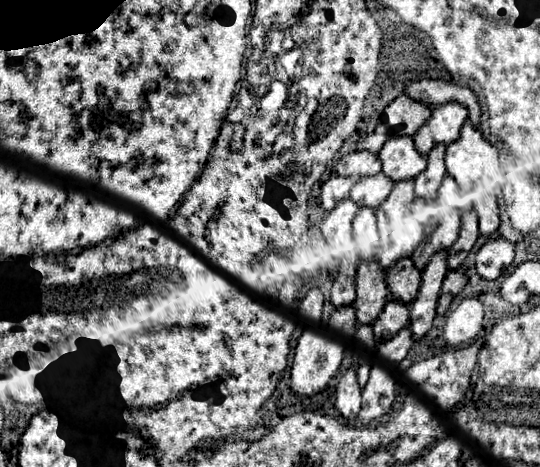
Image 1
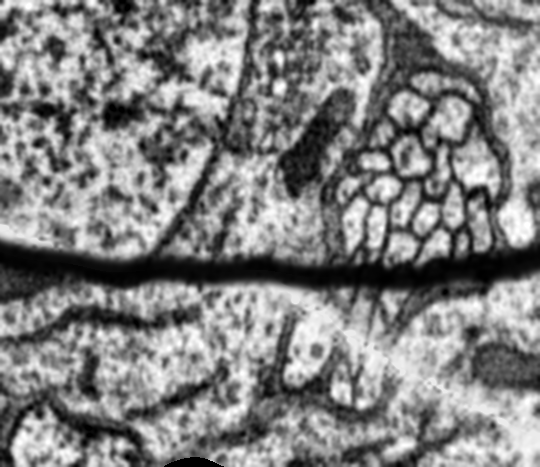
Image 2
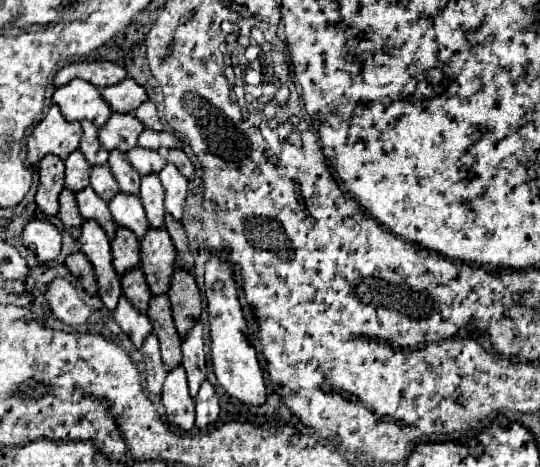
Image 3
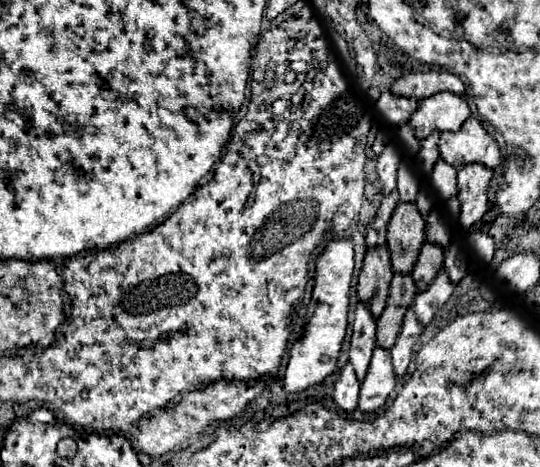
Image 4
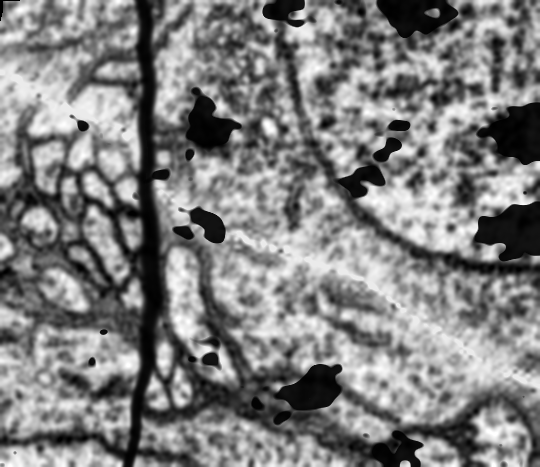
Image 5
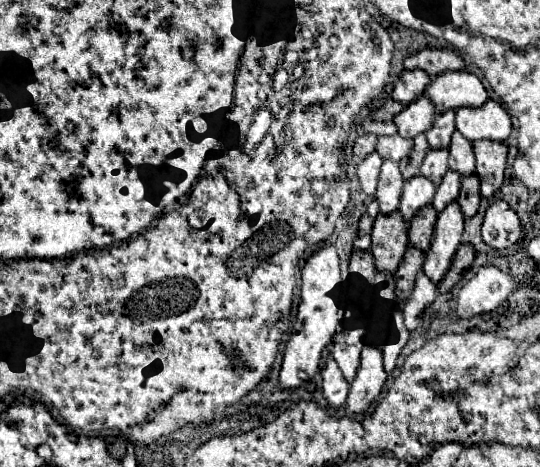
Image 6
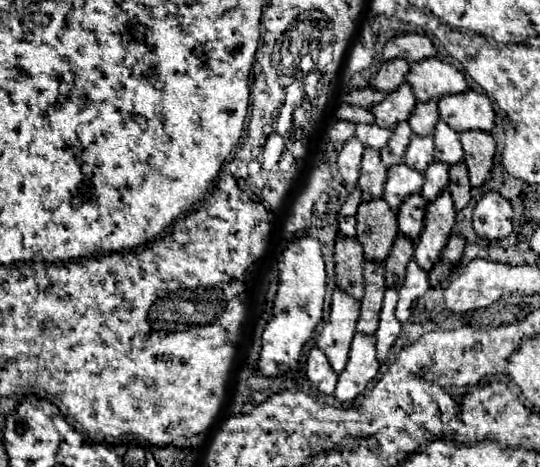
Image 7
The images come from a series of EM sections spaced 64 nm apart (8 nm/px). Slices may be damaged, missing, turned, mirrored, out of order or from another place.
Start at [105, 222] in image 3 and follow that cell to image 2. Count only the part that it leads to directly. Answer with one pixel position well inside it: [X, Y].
[438, 249]

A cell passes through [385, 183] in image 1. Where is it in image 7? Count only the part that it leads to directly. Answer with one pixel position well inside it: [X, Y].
[372, 137]

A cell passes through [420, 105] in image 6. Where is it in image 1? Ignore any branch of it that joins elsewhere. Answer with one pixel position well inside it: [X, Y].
[401, 162]

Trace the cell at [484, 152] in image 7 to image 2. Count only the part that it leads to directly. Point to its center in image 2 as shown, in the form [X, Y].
[478, 211]

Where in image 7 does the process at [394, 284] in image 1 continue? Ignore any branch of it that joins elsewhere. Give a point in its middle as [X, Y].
[411, 217]

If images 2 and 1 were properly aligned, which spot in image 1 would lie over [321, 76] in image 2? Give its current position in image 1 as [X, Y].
[313, 87]

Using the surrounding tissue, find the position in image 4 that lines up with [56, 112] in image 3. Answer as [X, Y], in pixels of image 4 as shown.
[467, 125]

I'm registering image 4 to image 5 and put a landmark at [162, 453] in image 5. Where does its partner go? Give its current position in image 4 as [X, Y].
[368, 448]

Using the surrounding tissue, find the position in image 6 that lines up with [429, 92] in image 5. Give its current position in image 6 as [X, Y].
[110, 87]

